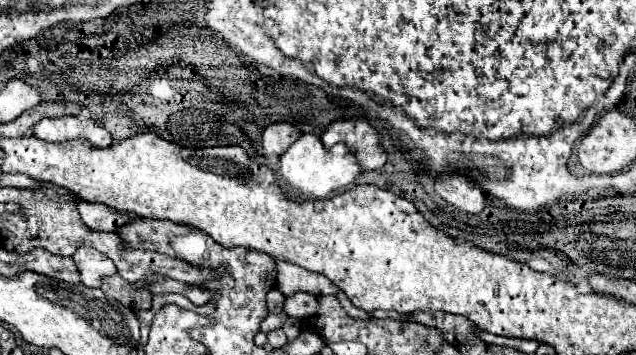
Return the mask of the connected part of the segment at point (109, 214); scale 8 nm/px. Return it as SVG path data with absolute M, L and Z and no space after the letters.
M77 201L77 209L79 209L83 223L93 231L117 231L121 225L125 225L129 221L127 213L121 215L107 205Z

